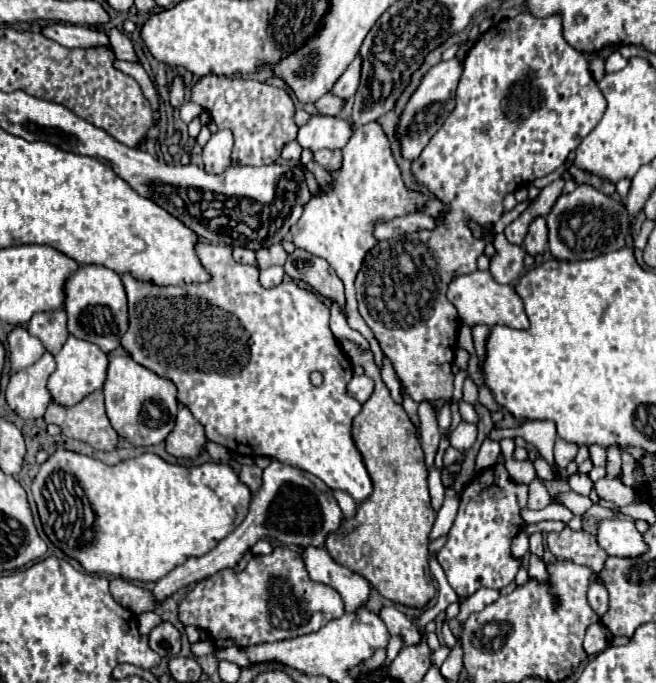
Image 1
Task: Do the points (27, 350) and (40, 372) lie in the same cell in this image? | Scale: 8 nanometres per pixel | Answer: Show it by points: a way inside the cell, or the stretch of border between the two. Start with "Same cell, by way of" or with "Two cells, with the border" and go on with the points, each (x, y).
Two cells, with the border (11, 373), (19, 372), (24, 368), (28, 368), (28, 366), (32, 366), (32, 364), (40, 360), (46, 351)

